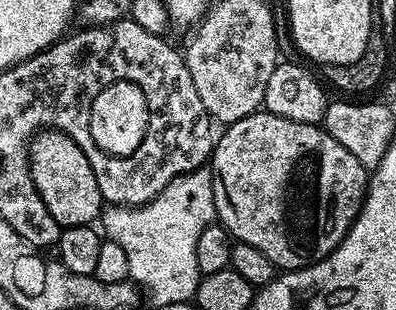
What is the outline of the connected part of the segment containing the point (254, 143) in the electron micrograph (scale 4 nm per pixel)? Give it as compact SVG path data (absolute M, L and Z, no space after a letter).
M259 111L225 126L210 155L208 168L217 220L234 241L252 243L272 259L279 270L289 271L315 265L346 238L347 231L362 210L368 170L325 128L296 123L280 115Z

